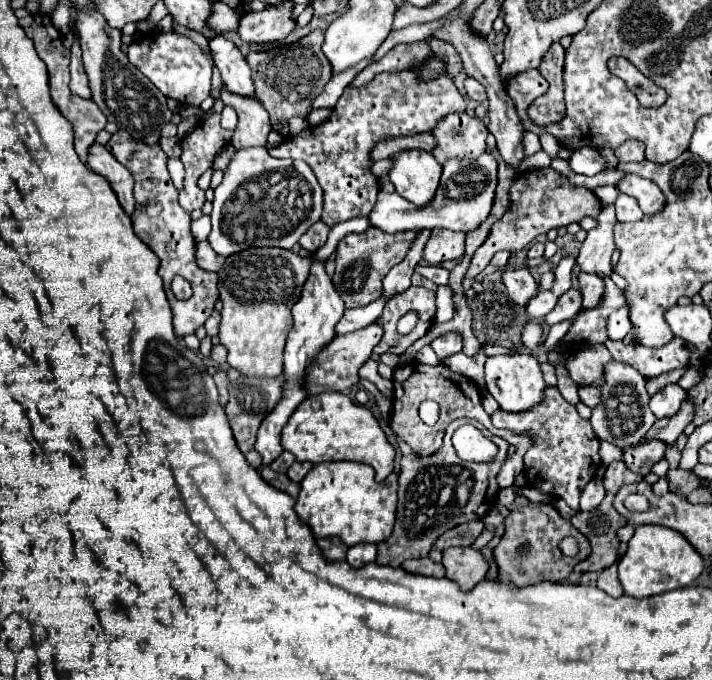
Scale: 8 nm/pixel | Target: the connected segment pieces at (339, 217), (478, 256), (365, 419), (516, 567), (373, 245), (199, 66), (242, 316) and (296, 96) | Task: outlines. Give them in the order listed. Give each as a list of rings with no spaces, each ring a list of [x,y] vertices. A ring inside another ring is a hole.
[[[420,61],[400,73],[380,73],[364,87],[346,87],[324,123],[308,127],[306,133],[302,131],[300,135],[284,139],[278,147],[268,149],[272,157],[302,159],[310,165],[324,191],[324,211],[320,219],[328,227],[352,217],[370,215],[380,191],[380,183],[370,171],[370,151],[376,143],[402,135],[428,133],[444,115],[462,111],[462,95],[452,75],[444,71],[444,75],[432,81],[422,81],[420,67],[424,67],[424,63],[426,61]]]
[[[550,167],[548,169],[524,171],[522,175],[518,175],[518,179],[514,181],[514,185],[510,189],[510,197],[512,197],[510,209],[504,213],[504,217],[498,223],[494,223],[488,239],[474,253],[472,265],[466,273],[466,279],[482,273],[488,267],[488,261],[492,259],[492,255],[496,251],[524,249],[538,235],[546,235],[550,229],[558,229],[558,227],[566,227],[570,223],[578,223],[584,215],[598,217],[598,213],[600,213],[600,201],[594,195],[594,191],[590,191],[586,187],[572,185],[564,175],[560,175],[558,171],[554,171]]]
[[[344,393],[308,395],[292,413],[282,429],[282,447],[290,451],[296,461],[324,463],[324,461],[358,461],[374,467],[378,481],[384,481],[394,469],[394,449],[388,443],[374,415],[354,403]]]
[[[528,503],[526,507],[516,507],[510,511],[510,515],[504,521],[506,531],[494,549],[494,559],[498,563],[498,573],[500,581],[504,583],[514,583],[518,587],[534,585],[540,581],[562,581],[570,575],[576,563],[586,559],[590,555],[588,551],[588,539],[572,527],[568,519],[564,519],[552,505],[548,503]],[[562,537],[576,537],[580,545],[580,553],[576,557],[564,557],[558,549],[558,543]]]
[[[370,227],[366,233],[346,235],[336,249],[336,273],[332,277],[336,291],[340,293],[346,309],[364,307],[376,301],[382,295],[382,279],[384,275],[398,263],[402,263],[408,247],[412,247],[412,239],[416,239],[418,231],[404,233],[384,233],[376,227]]]
[[[156,31],[144,35],[144,39],[132,41],[128,49],[128,61],[142,71],[166,97],[182,105],[200,105],[210,95],[210,79],[214,69],[214,59],[210,51],[202,51],[190,37],[176,31]]]
[[[254,247],[226,257],[224,269],[218,271],[218,291],[224,303],[218,337],[228,349],[230,367],[258,377],[278,377],[284,371],[282,353],[292,329],[290,309],[300,299],[310,263],[308,257],[278,247]]]
[[[316,29],[294,43],[258,53],[250,51],[246,55],[246,61],[252,67],[256,97],[266,107],[272,121],[288,121],[292,117],[306,115],[312,101],[324,91],[326,83],[332,77],[332,67],[328,67],[328,59],[322,53],[322,43],[324,31]]]

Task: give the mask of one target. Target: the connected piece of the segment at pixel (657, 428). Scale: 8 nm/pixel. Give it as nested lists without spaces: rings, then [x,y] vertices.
[[[686,399],[686,401],[682,403],[682,407],[680,407],[680,413],[674,415],[674,417],[670,417],[670,419],[658,419],[658,421],[652,425],[652,429],[648,431],[648,435],[644,437],[644,441],[648,441],[648,439],[658,439],[658,441],[662,441],[662,443],[666,443],[666,445],[676,443],[678,435],[680,435],[680,433],[684,431],[684,427],[692,421],[692,413],[694,413],[694,407],[692,407],[692,403]]]

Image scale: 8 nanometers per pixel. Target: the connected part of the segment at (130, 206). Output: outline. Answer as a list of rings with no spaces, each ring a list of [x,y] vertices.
[[[94,143],[90,147],[88,167],[96,175],[104,177],[110,183],[110,187],[116,193],[116,197],[118,197],[124,213],[132,215],[132,211],[134,211],[134,197],[132,197],[134,179],[128,173],[128,169],[122,163],[118,163],[116,159],[112,159],[112,155],[108,153],[108,149],[104,145],[98,145],[98,143]]]

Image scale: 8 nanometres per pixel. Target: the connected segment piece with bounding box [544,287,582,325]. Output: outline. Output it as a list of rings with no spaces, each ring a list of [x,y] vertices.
[[[570,289],[570,291],[566,291],[560,299],[558,299],[558,303],[556,303],[556,307],[546,315],[546,325],[554,325],[554,323],[560,323],[560,321],[564,321],[564,319],[570,319],[570,317],[574,317],[578,311],[582,311],[582,299],[580,299],[580,291],[578,289]]]

